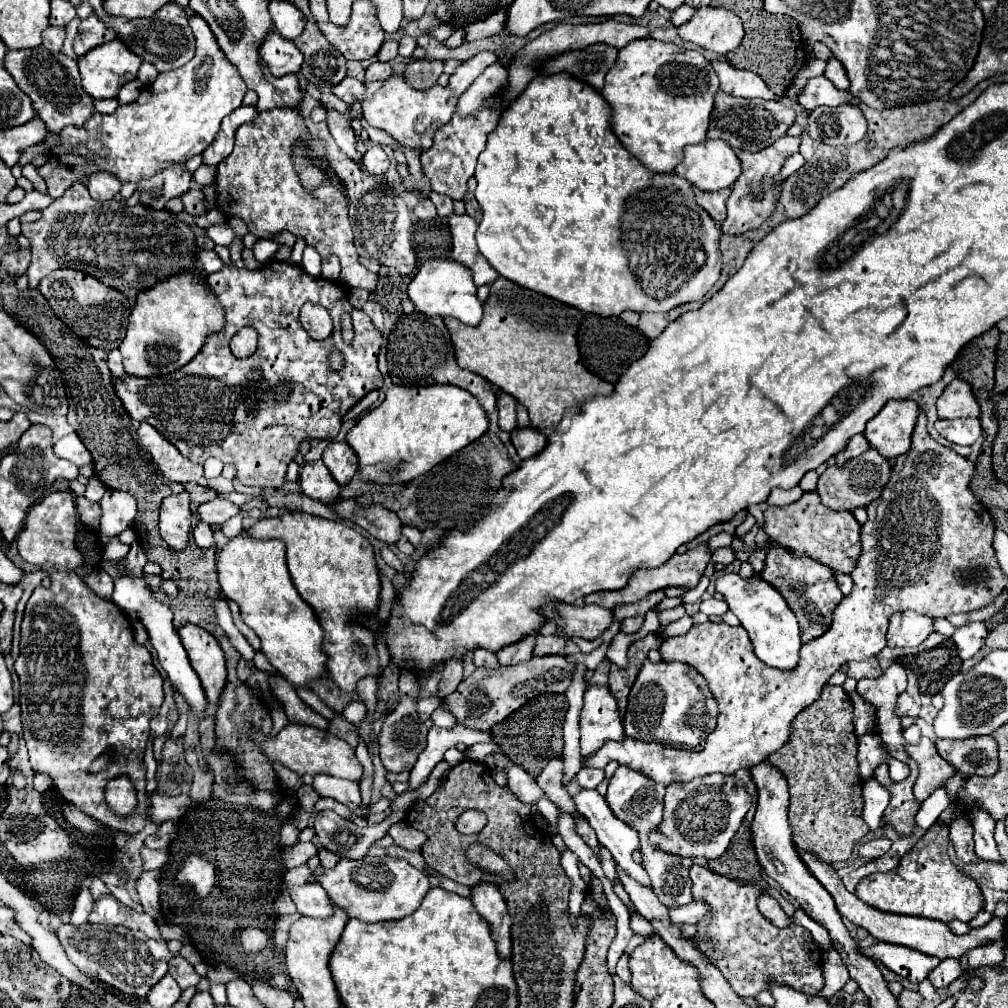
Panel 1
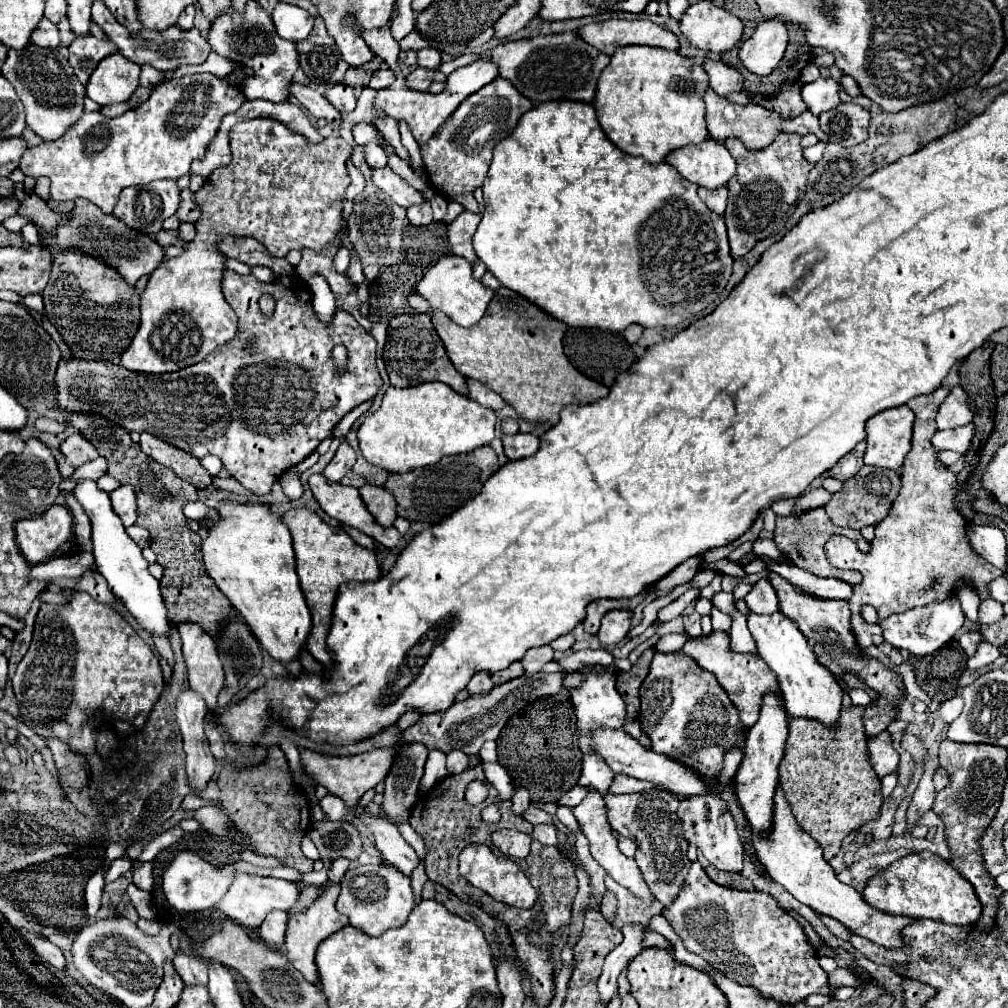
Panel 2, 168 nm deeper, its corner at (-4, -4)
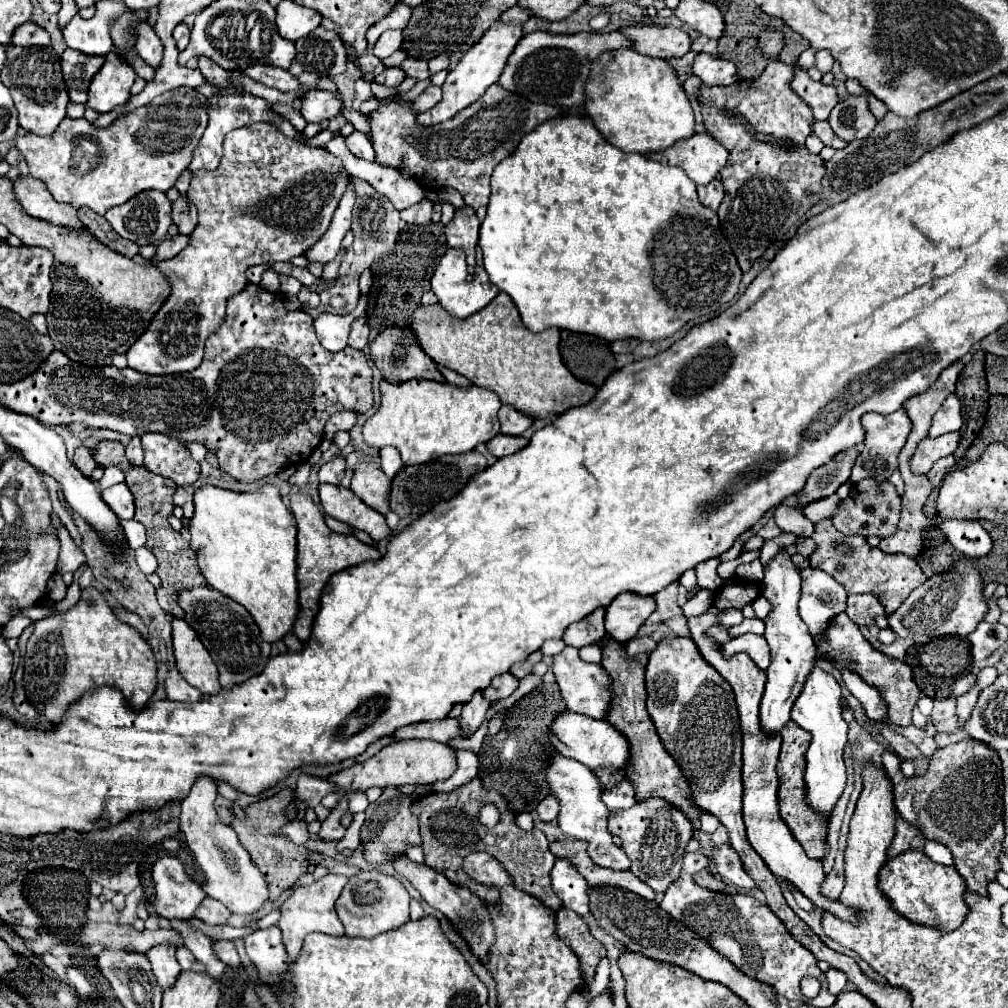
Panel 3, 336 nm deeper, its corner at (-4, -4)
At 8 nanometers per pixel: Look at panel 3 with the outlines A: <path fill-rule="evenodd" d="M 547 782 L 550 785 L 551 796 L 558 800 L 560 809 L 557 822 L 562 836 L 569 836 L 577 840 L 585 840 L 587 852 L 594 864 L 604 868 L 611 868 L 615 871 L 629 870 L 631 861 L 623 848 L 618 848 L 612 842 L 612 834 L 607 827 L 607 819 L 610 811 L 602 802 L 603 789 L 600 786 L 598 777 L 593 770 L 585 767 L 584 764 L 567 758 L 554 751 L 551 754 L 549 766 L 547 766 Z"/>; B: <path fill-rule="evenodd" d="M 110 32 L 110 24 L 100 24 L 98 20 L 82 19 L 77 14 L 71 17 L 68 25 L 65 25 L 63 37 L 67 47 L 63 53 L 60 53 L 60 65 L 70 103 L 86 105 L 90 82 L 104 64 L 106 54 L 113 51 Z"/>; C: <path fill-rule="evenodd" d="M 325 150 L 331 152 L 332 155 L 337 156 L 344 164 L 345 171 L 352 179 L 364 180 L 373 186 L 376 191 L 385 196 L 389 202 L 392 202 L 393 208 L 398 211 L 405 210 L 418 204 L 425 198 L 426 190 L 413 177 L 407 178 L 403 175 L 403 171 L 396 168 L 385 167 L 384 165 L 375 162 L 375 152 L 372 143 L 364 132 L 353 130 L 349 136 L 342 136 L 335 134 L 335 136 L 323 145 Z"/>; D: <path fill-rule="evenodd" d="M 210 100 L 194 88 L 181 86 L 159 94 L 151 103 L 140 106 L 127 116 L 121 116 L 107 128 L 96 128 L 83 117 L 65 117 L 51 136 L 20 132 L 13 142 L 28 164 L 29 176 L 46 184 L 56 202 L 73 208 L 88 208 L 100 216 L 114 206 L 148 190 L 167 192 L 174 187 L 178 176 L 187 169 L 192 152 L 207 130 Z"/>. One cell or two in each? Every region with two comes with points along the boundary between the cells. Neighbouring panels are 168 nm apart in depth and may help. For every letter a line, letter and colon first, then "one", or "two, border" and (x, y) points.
A: one
B: two, border (66, 47), (71, 47), (85, 54), (101, 55), (104, 57)
C: two, border (345, 137), (344, 142), (353, 153), (358, 157), (374, 162)
D: one

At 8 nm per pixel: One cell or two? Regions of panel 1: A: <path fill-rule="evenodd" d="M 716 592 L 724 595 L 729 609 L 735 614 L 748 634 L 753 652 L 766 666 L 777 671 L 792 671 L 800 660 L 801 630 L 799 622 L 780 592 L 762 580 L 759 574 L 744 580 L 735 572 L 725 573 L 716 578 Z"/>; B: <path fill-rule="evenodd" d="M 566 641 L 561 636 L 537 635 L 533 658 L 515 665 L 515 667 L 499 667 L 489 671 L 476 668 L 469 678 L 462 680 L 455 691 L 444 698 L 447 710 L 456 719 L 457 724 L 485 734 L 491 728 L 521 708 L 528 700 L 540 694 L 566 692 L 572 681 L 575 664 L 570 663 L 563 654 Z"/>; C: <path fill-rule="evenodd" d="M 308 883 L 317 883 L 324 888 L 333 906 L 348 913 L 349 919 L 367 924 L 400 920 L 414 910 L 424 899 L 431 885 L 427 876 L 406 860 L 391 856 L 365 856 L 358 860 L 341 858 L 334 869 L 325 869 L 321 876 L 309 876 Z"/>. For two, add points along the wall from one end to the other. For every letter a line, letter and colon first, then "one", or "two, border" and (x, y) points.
A: one
B: two, border (563, 654), (548, 655), (533, 656)
C: one

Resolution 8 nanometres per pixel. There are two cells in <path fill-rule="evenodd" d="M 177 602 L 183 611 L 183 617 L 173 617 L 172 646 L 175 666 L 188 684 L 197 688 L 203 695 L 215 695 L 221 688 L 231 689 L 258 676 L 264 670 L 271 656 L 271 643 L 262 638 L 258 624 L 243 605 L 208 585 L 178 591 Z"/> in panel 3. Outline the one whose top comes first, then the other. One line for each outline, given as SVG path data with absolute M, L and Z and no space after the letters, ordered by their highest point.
M208 585L178 591L177 602L183 611L183 620L194 629L198 639L202 641L212 660L216 663L221 688L231 689L245 680L258 676L264 670L271 656L271 643L262 638L258 624L243 605Z
M173 617L171 627L175 666L182 678L203 695L218 694L221 689L218 667L194 629L183 617Z

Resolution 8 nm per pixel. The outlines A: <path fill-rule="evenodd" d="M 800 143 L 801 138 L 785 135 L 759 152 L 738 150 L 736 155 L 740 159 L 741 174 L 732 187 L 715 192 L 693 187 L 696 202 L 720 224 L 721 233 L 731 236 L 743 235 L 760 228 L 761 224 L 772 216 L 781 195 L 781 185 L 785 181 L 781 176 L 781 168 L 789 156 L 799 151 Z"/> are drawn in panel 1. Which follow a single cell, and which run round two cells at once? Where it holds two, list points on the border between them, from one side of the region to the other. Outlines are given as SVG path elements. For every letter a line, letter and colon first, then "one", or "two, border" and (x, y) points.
A: two, border (731, 187), (729, 196), (724, 203), (726, 214), (720, 224)

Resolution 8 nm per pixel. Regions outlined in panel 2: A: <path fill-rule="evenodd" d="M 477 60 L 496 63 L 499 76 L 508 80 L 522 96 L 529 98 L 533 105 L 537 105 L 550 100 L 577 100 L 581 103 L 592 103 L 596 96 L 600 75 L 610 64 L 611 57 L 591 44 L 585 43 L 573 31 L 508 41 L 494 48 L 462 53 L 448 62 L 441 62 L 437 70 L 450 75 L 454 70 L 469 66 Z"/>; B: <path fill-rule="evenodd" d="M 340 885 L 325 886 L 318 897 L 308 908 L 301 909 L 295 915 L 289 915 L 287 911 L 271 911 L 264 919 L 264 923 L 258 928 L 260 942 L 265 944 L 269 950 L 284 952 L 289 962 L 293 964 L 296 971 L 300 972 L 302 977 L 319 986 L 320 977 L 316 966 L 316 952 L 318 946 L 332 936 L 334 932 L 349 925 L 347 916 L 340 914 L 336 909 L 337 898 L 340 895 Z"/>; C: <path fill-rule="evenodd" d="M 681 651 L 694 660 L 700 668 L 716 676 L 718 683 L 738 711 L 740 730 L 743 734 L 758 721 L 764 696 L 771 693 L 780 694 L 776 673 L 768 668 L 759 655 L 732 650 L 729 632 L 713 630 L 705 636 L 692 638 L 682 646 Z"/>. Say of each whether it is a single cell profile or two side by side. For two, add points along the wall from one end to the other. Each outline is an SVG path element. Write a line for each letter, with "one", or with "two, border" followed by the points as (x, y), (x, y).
A: one
B: two, border (289, 915), (284, 933), (284, 951)
C: one

